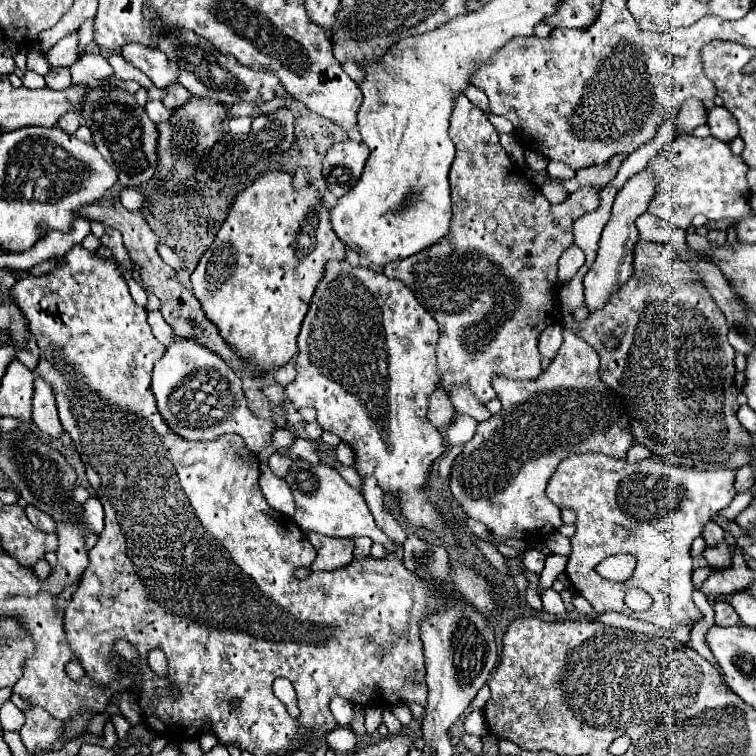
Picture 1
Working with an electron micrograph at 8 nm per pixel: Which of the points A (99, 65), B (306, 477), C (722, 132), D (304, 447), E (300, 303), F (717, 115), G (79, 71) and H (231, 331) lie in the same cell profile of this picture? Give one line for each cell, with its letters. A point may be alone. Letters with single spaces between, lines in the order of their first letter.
A G
B
C F
D
E H

